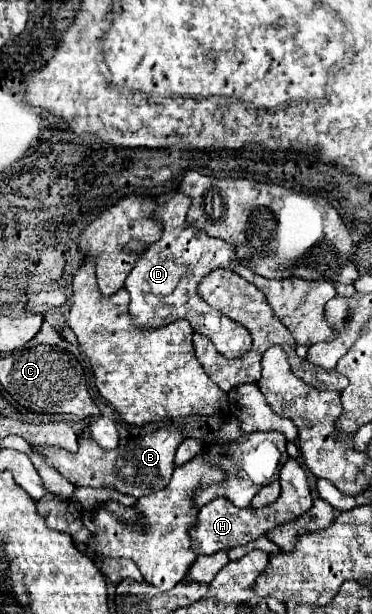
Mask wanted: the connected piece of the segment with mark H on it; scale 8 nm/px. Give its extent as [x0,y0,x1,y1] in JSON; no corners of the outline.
[192,459,312,555]

